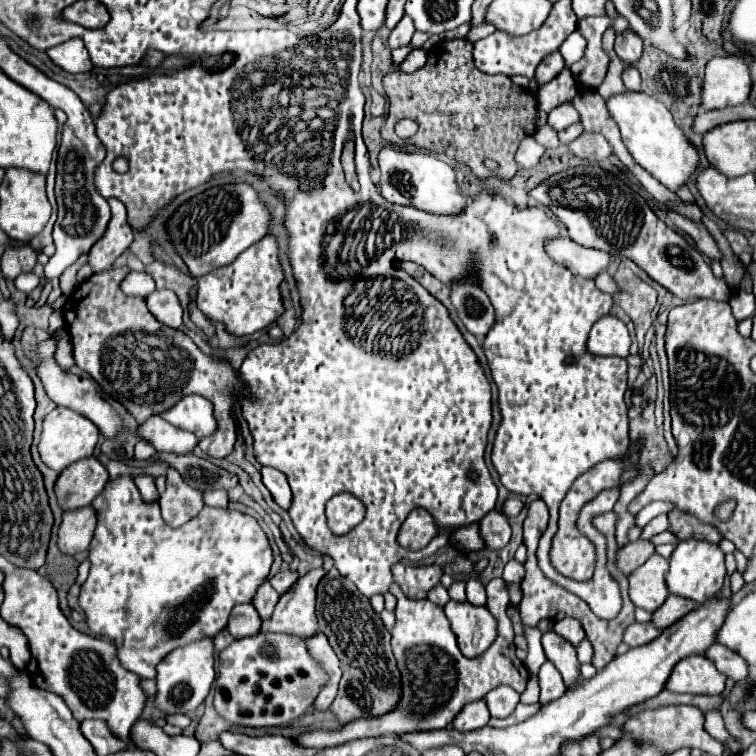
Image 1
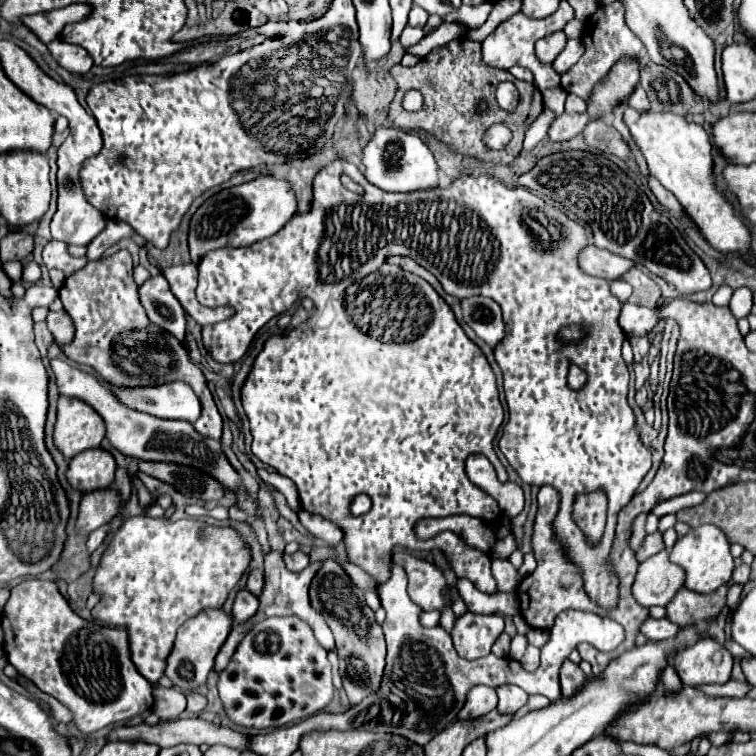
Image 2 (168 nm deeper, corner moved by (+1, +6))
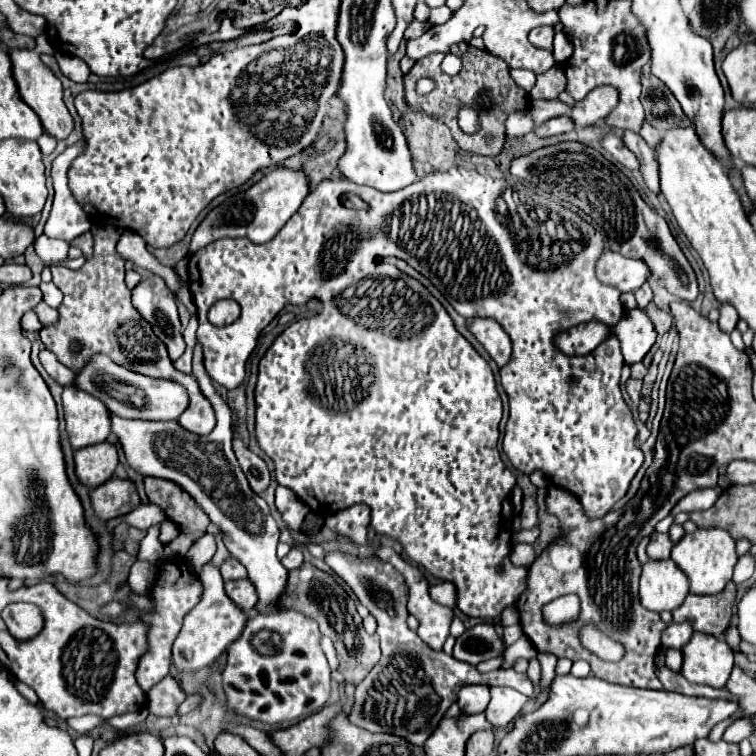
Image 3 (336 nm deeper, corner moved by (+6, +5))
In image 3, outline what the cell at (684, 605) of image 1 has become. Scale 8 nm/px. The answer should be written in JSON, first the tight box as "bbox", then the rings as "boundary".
{"bbox":[673,583,735,637],"boundary":[[[727,583],[727,587],[717,595],[689,595],[685,603],[673,611],[673,621],[693,623],[695,631],[711,633],[715,637],[723,637],[733,615],[735,605],[735,583]]]}

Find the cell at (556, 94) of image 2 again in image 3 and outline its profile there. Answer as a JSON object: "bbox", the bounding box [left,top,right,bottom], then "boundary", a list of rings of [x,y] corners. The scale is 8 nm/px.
{"bbox":[529,63,567,99],"boundary":[[[555,63],[549,71],[543,75],[537,75],[537,83],[533,91],[529,93],[531,99],[557,99],[557,95],[565,89],[567,77],[565,77],[565,67],[561,63]]]}

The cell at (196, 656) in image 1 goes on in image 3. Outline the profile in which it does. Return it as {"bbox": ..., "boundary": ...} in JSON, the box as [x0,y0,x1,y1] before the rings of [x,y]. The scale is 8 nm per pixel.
{"bbox":[173,563,247,673],"boundary":[[[207,563],[199,579],[203,583],[201,601],[185,615],[183,627],[173,643],[173,663],[177,665],[179,673],[191,673],[191,671],[197,671],[201,667],[215,663],[229,649],[229,645],[237,637],[241,637],[243,627],[247,623],[247,615],[227,597],[219,569]]]}

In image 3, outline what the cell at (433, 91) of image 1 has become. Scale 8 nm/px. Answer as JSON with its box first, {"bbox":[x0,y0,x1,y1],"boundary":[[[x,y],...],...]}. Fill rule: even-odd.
{"bbox":[405,43,529,157],"boundary":[[[457,43],[451,47],[453,55],[459,55],[463,59],[463,69],[459,75],[451,77],[445,75],[441,71],[441,61],[445,57],[445,53],[431,53],[423,59],[419,59],[413,69],[405,75],[405,99],[411,107],[419,107],[423,111],[427,111],[429,115],[441,119],[443,123],[447,123],[447,127],[451,129],[453,139],[457,141],[457,145],[465,151],[471,153],[479,153],[479,155],[487,155],[487,157],[495,157],[497,153],[501,153],[503,143],[505,143],[505,127],[503,121],[511,111],[517,109],[525,109],[529,105],[529,95],[525,93],[525,89],[521,89],[509,75],[509,67],[503,59],[481,51],[477,47],[471,47],[469,43]],[[421,77],[429,77],[435,81],[435,89],[427,95],[417,95],[415,93],[415,83]],[[461,105],[471,105],[475,109],[479,109],[479,117],[483,119],[483,131],[475,133],[475,135],[465,135],[463,131],[459,131],[457,125],[457,109]]]}

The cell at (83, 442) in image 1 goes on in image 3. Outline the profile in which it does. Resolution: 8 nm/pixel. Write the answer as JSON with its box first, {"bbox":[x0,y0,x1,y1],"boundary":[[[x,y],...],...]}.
{"bbox":[63,387,111,449],"boundary":[[[65,387],[63,411],[73,449],[95,445],[109,437],[111,413],[97,397],[75,387]]]}

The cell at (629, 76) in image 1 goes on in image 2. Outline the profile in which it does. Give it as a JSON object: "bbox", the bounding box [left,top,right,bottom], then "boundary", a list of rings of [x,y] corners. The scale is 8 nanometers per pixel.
{"bbox":[628,86,650,110],"boundary":[[[636,86],[634,92],[628,96],[628,104],[636,110],[648,110],[650,104],[648,104],[648,98],[646,98],[646,92],[642,86]]]}

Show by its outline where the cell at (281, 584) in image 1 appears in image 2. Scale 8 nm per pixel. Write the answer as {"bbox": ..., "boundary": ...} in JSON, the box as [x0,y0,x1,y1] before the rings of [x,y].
{"bbox":[284,552,310,572],"boundary":[[[294,552],[294,554],[284,554],[284,564],[290,572],[300,572],[304,570],[310,562],[308,562],[308,556],[304,552]]]}

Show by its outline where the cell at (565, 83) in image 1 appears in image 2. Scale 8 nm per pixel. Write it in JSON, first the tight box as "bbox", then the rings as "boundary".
{"bbox":[554,40,584,74],"boundary":[[[568,40],[568,44],[566,44],[566,48],[562,50],[562,54],[554,60],[554,70],[558,72],[558,74],[564,74],[564,72],[568,72],[576,62],[578,62],[578,58],[582,56],[582,52],[584,52],[584,46],[582,46],[582,42],[580,40]]]}

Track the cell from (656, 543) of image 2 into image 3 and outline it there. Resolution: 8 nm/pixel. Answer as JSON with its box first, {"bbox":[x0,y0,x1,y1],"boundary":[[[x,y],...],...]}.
{"bbox":[647,533,673,559],"boundary":[[[653,533],[651,543],[647,547],[647,555],[651,559],[669,559],[671,549],[673,549],[673,541],[669,533]]]}

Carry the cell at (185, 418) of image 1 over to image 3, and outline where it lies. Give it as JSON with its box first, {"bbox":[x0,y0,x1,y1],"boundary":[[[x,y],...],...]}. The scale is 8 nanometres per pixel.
{"bbox":[73,355,189,421],"boundary":[[[93,355],[85,367],[75,375],[73,385],[81,391],[87,391],[89,395],[95,395],[101,399],[113,415],[125,417],[125,419],[143,419],[143,421],[171,421],[181,415],[185,409],[189,397],[187,391],[173,381],[165,379],[153,379],[139,375],[127,367],[121,367],[113,363],[107,355]]]}

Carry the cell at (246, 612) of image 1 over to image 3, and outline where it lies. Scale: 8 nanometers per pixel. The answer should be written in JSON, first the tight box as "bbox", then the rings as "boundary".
{"bbox":[225,579,257,613],"boundary":[[[237,579],[237,581],[225,581],[225,591],[233,599],[235,605],[239,605],[245,613],[249,613],[257,603],[255,585],[249,579]]]}

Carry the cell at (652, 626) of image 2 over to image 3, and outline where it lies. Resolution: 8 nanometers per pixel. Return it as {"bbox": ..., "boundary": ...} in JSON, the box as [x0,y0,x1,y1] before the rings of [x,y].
{"bbox":[661,623,693,649],"boundary":[[[671,623],[663,635],[661,635],[661,641],[663,641],[663,647],[673,647],[673,649],[681,649],[693,635],[693,627],[691,623]]]}

